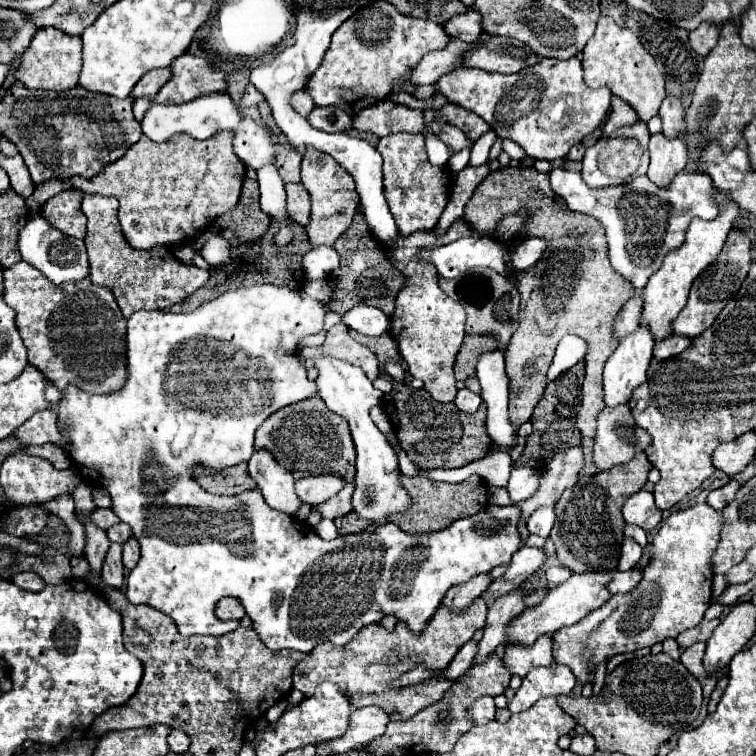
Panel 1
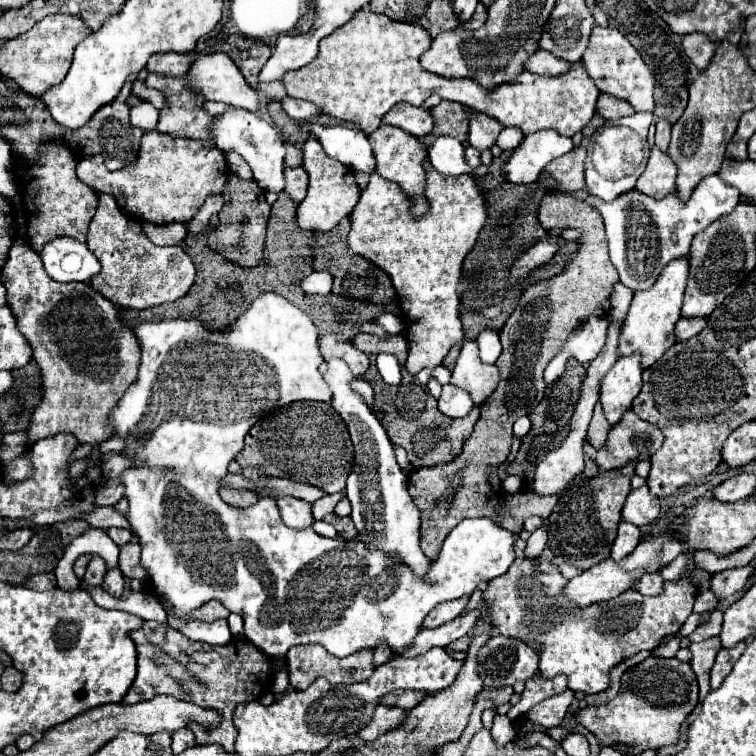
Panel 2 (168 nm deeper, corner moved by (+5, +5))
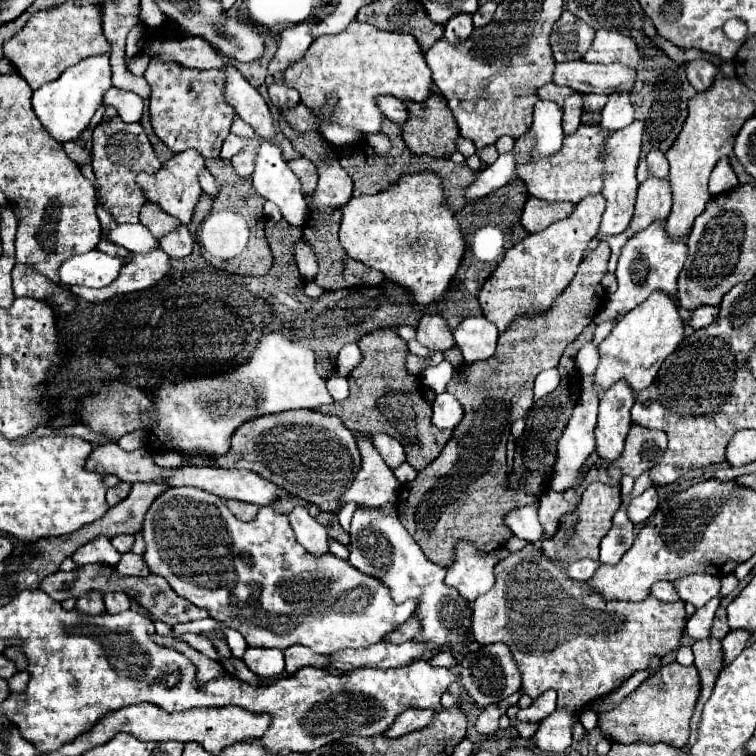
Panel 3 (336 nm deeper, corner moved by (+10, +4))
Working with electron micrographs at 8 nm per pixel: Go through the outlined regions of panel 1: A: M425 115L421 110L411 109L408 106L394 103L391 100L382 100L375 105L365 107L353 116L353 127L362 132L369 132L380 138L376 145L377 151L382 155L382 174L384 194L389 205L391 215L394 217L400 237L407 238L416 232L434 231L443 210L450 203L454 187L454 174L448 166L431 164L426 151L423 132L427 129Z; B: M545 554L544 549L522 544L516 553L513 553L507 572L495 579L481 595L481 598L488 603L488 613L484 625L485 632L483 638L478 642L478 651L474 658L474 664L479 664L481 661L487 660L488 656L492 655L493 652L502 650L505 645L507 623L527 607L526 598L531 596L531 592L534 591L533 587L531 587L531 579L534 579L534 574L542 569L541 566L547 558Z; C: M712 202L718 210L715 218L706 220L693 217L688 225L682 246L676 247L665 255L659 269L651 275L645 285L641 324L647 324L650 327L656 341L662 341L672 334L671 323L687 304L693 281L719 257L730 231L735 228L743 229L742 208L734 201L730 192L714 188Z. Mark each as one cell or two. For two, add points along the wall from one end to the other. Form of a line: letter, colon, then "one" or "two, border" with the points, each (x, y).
A: two, border (421, 134), (399, 131), (386, 134), (380, 138)
B: two, border (533, 576), (530, 575), (517, 586), (488, 603)
C: one

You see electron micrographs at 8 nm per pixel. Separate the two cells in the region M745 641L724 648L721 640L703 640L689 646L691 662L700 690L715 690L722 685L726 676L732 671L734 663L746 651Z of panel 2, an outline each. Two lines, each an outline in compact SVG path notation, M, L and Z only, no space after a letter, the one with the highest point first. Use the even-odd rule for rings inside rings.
M703 640L703 642L692 643L689 646L691 662L700 690L711 690L710 675L716 655L721 650L721 640Z
M745 641L740 642L732 646L731 648L721 648L716 655L716 661L713 664L710 675L710 687L711 690L718 689L722 685L726 676L732 671L734 663L740 659L743 652L746 651L747 645Z

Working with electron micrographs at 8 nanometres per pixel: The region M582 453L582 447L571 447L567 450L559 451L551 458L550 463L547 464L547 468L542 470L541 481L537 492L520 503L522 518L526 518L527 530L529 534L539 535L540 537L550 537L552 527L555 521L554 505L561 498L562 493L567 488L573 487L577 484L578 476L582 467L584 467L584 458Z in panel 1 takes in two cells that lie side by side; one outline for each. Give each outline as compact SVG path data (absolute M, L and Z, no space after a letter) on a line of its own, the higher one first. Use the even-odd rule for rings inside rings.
M571 447L559 451L551 458L547 468L542 470L537 492L520 503L522 518L529 518L538 507L554 507L567 488L577 484L578 476L584 467L582 447Z
M538 507L529 518L526 518L529 534L533 533L543 538L550 537L555 518L554 507Z

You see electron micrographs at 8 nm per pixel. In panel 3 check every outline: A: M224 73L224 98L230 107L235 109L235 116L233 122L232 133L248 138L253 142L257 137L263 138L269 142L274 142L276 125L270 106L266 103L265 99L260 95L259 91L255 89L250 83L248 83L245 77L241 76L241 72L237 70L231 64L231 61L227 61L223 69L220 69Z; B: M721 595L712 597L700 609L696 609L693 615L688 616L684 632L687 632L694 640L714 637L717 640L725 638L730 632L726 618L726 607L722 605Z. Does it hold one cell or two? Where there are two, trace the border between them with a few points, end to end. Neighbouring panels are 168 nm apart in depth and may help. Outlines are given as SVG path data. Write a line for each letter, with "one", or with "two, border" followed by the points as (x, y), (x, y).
A: two, border (235, 114), (238, 114), (257, 136)
B: two, border (722, 605), (714, 613), (709, 629), (710, 635)

